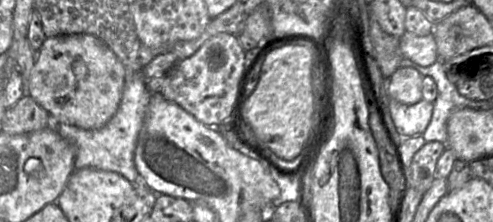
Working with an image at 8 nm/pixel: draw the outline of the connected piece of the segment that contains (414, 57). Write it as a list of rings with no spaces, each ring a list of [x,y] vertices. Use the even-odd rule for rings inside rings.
[[[406,31],[399,38],[399,46],[405,59],[420,66],[430,66],[439,60],[437,44],[433,34],[417,36]]]

